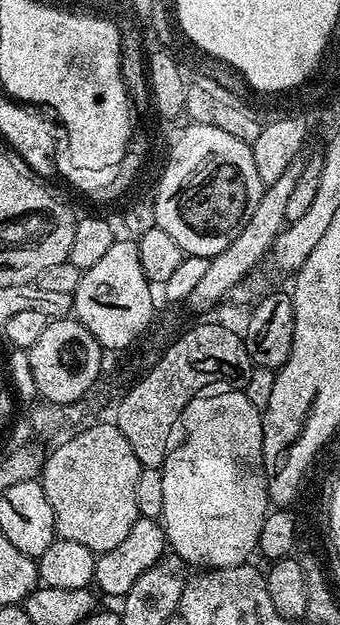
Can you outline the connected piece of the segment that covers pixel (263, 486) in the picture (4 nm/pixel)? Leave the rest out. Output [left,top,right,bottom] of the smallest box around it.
[162,389,269,569]

